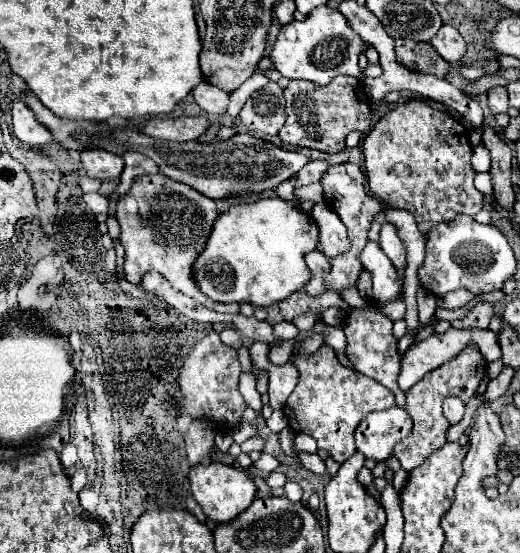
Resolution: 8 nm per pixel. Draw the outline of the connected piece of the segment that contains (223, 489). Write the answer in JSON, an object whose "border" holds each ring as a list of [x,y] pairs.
{"border":[[[211,462],[211,464],[195,464],[189,470],[189,484],[191,484],[191,494],[197,500],[197,504],[203,508],[207,518],[215,522],[229,522],[241,512],[245,512],[251,502],[255,500],[257,488],[253,480],[247,476],[247,472],[227,466],[223,462]]]}

